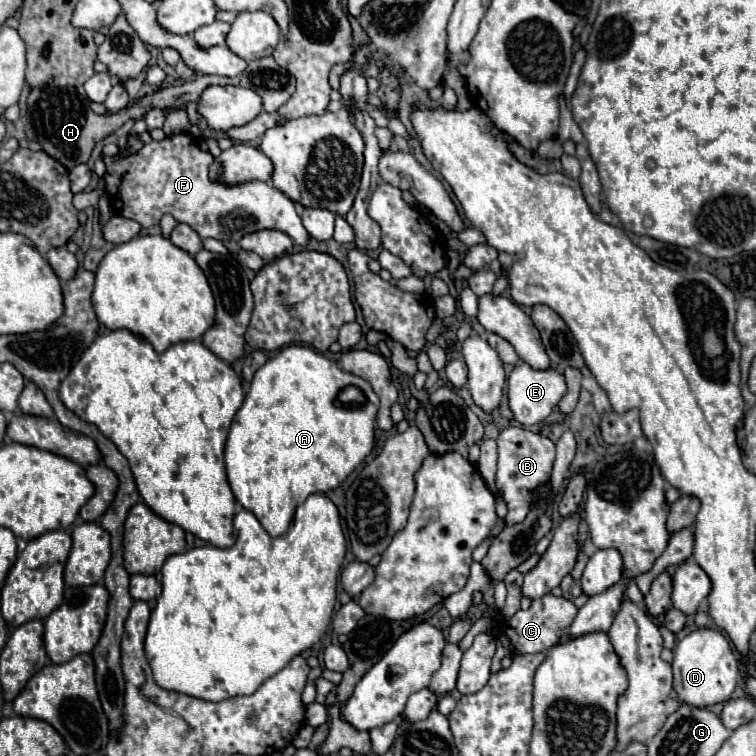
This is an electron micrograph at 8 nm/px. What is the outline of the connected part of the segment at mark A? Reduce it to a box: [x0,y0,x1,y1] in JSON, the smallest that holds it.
[226,344,378,537]

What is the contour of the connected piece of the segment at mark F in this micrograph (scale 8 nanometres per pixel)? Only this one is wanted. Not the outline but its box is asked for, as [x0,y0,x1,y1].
[104,133,310,247]

